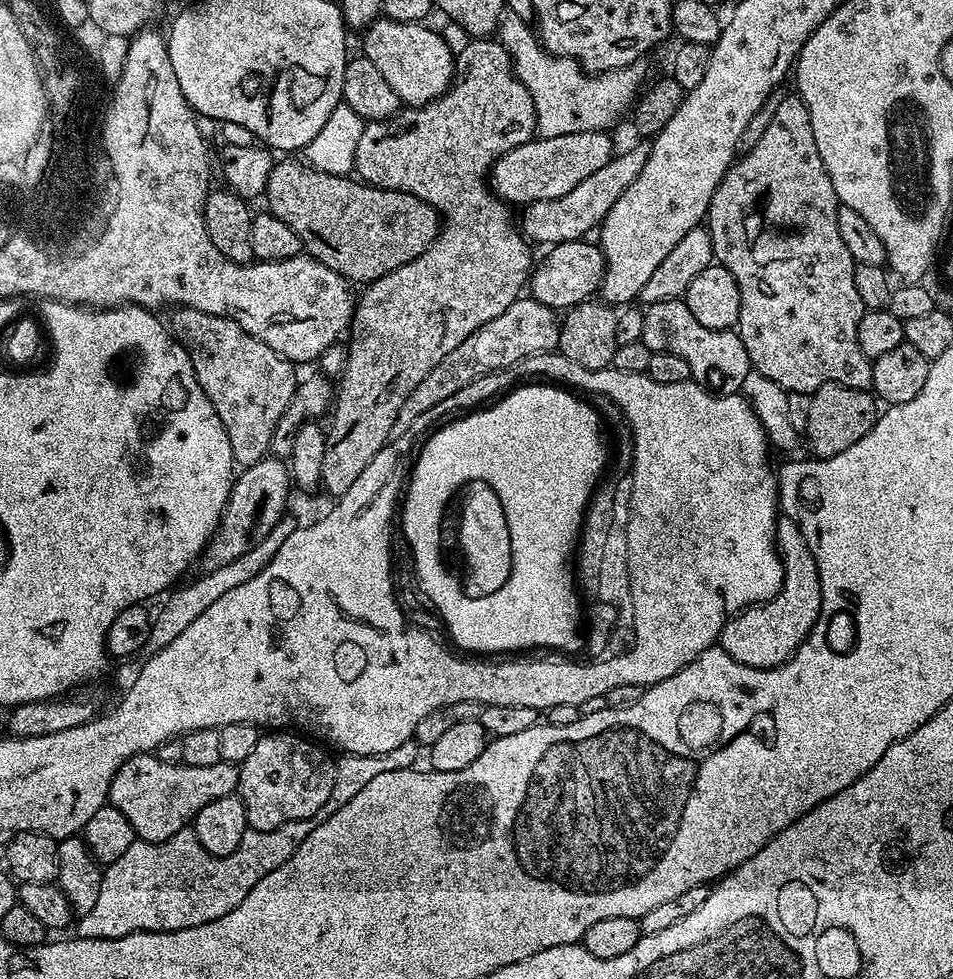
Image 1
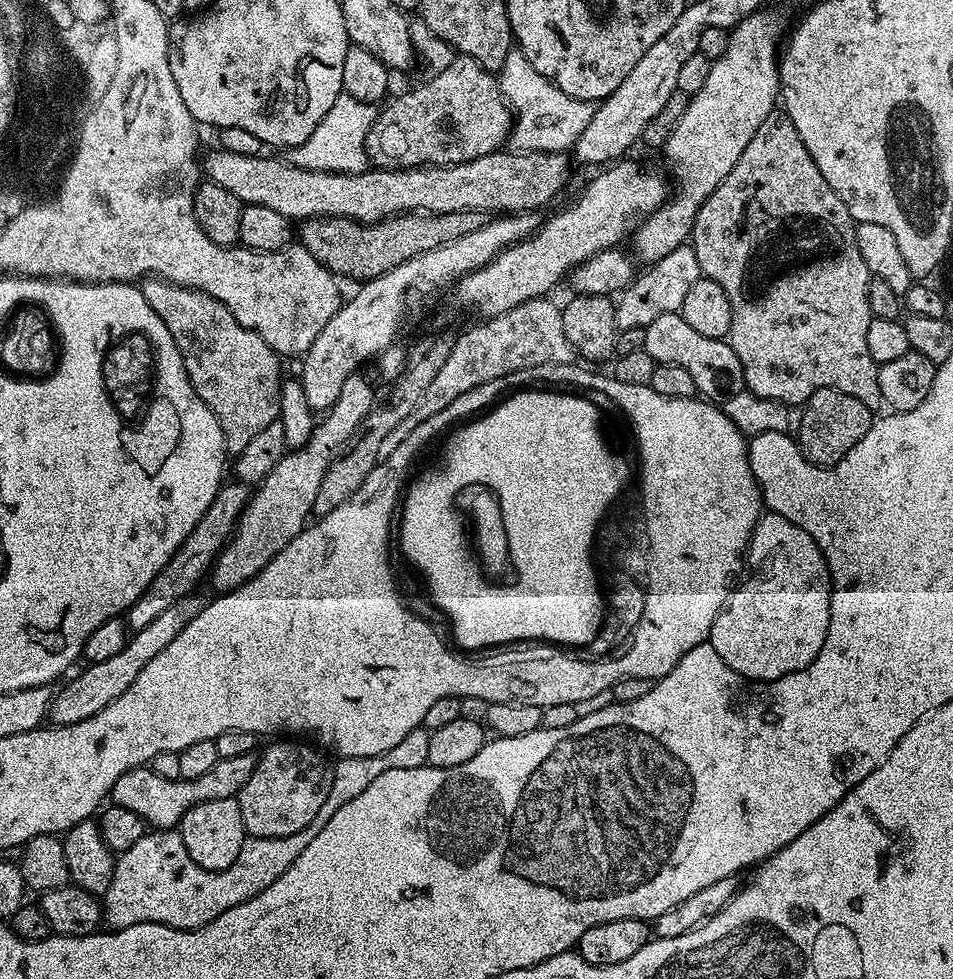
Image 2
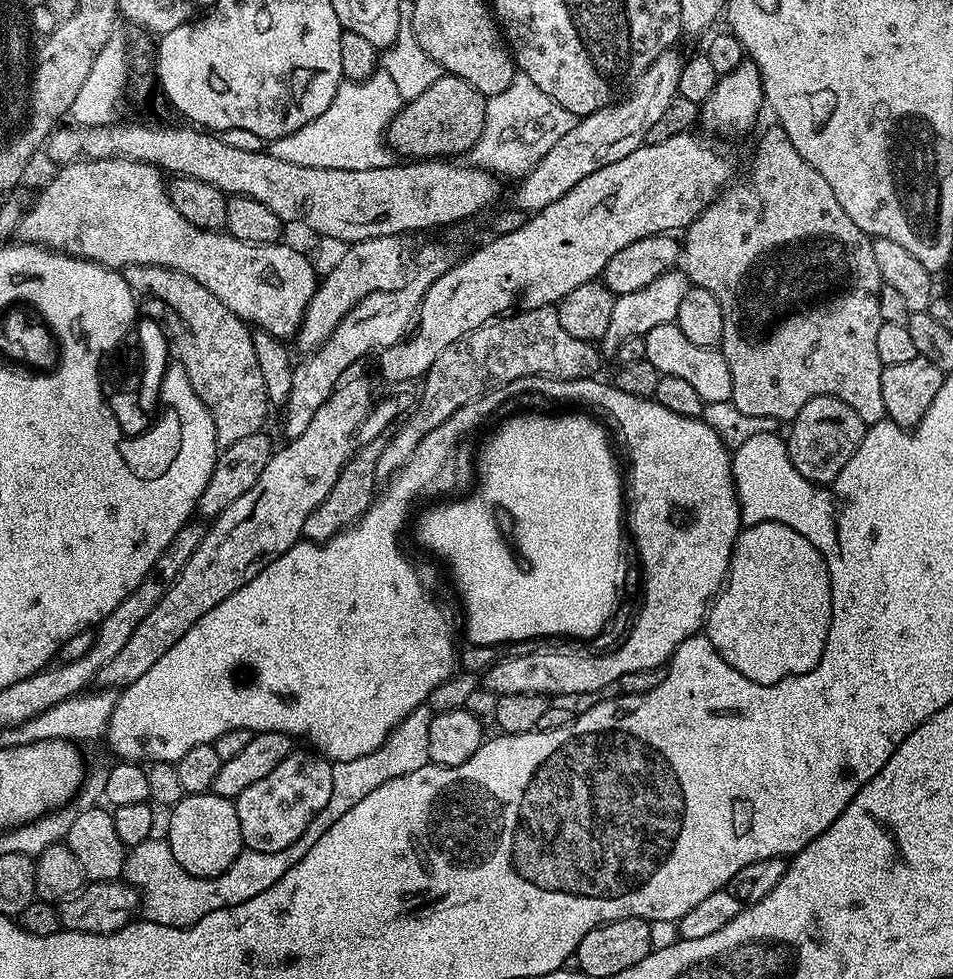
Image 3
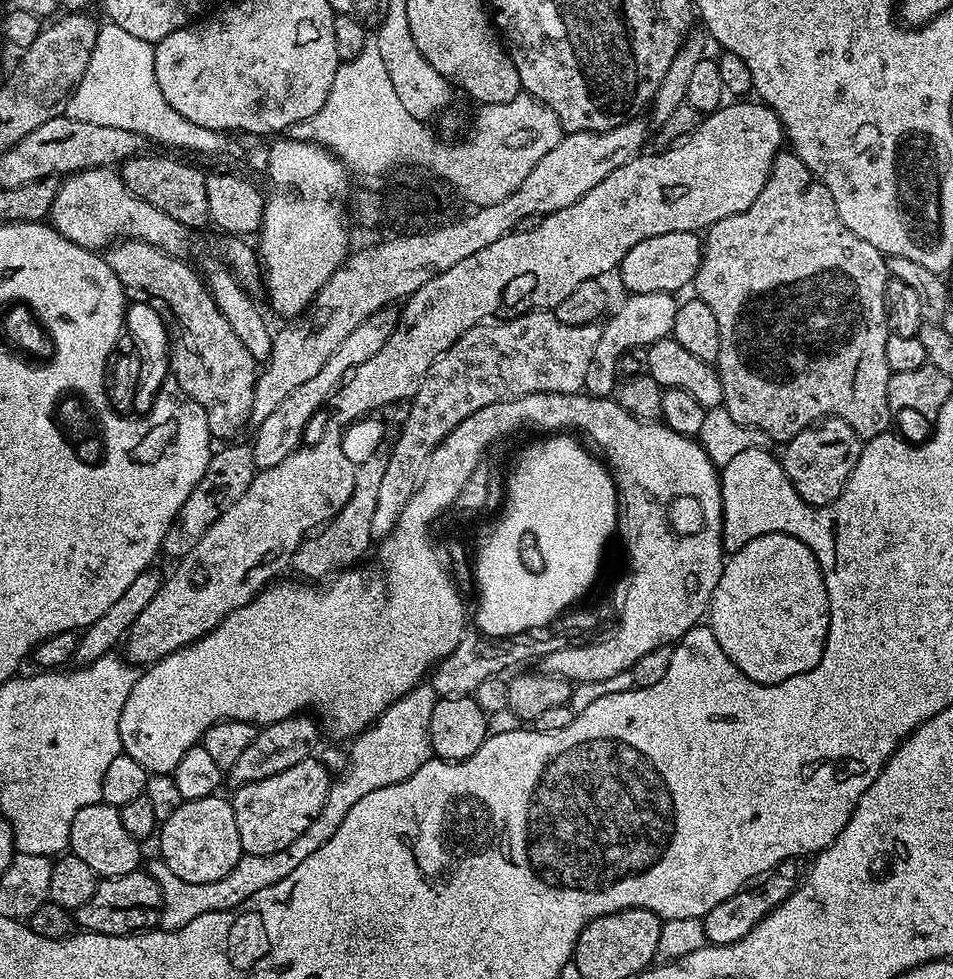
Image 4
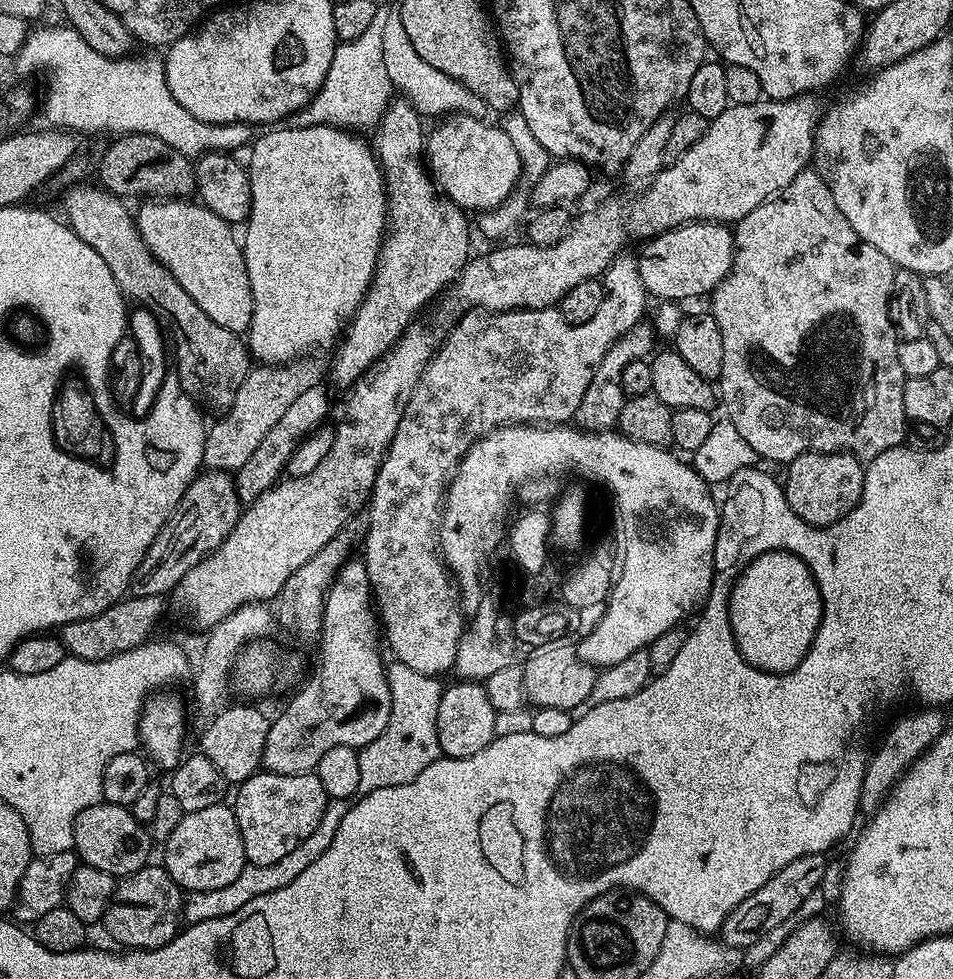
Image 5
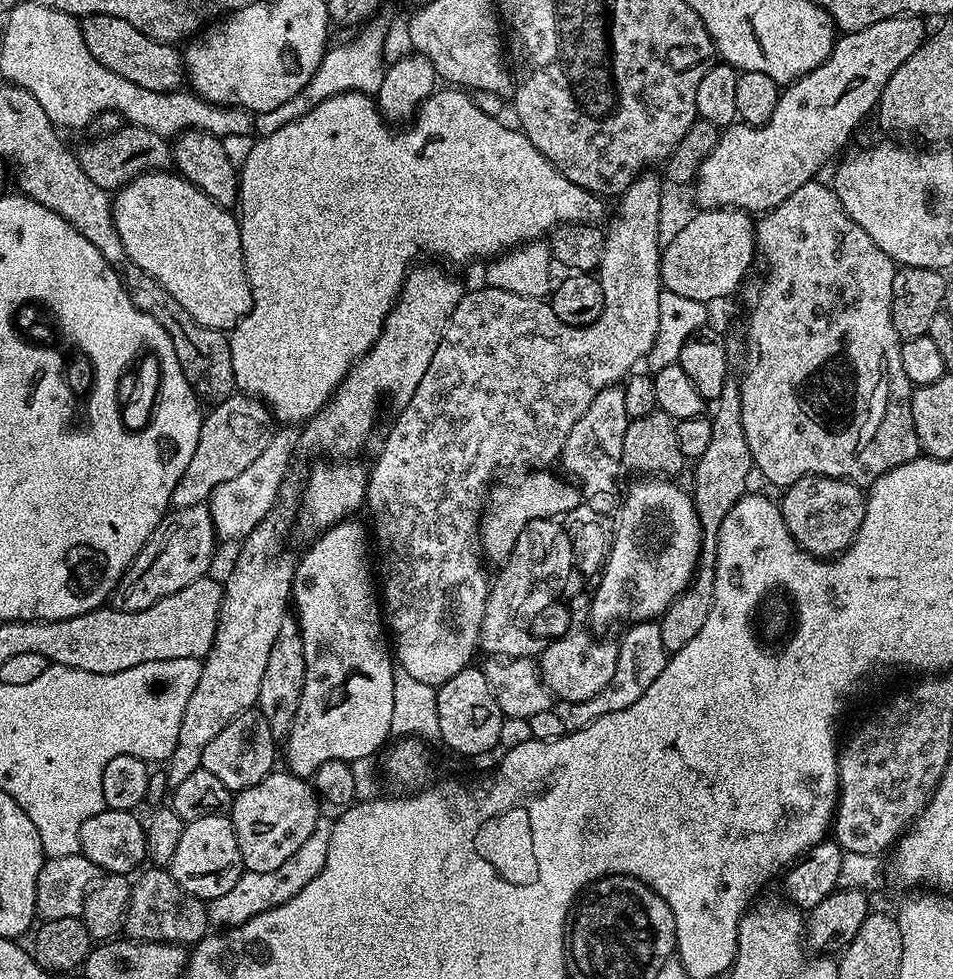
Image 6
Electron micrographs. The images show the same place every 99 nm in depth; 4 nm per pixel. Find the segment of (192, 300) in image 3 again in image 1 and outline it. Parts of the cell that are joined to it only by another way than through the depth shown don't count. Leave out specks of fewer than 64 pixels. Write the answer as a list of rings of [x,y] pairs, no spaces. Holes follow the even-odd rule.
[[[173,307],[172,324],[170,320],[170,331],[176,341],[188,352],[190,362],[194,366],[194,374],[198,378],[198,386],[210,398],[218,418],[222,418],[222,426],[226,430],[226,438],[230,438],[230,450],[232,459],[241,469],[249,468],[265,459],[269,455],[272,439],[274,438],[274,426],[278,426],[278,418],[290,406],[290,398],[294,394],[298,383],[297,369],[293,361],[285,360],[266,342],[254,338],[238,322],[234,322],[229,316],[215,316],[206,314],[202,310],[193,308]]]

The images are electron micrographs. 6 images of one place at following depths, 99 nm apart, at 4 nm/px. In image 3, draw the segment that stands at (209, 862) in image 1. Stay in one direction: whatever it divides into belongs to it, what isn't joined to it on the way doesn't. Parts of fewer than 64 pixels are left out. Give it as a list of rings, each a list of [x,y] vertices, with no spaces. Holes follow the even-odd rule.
[[[420,704],[388,735],[386,742],[382,742],[382,746],[378,746],[378,750],[374,750],[370,754],[362,754],[362,758],[354,758],[350,762],[333,763],[330,799],[327,800],[326,806],[322,806],[322,810],[318,810],[318,814],[312,819],[310,826],[306,826],[306,830],[300,835],[298,842],[286,846],[286,850],[278,850],[277,852],[244,850],[241,851],[239,858],[222,874],[195,876],[182,870],[182,866],[178,866],[178,862],[174,862],[174,854],[170,854],[167,839],[160,838],[160,841],[157,839],[155,842],[139,844],[127,849],[124,857],[123,879],[131,884],[140,896],[143,919],[162,926],[189,928],[202,918],[206,918],[206,914],[210,914],[214,910],[238,906],[238,902],[246,902],[250,898],[254,898],[254,894],[262,894],[262,890],[270,890],[270,886],[274,886],[274,882],[278,882],[278,878],[282,878],[282,874],[286,874],[286,870],[290,870],[290,866],[297,864],[306,854],[306,850],[311,850],[314,842],[318,842],[318,838],[322,838],[322,834],[326,834],[326,830],[330,830],[330,826],[334,826],[334,822],[338,822],[338,818],[342,818],[342,814],[346,814],[346,810],[351,810],[357,802],[362,802],[362,798],[366,798],[366,794],[378,790],[378,786],[382,786],[382,782],[390,782],[390,778],[402,778],[402,774],[414,774],[414,770],[422,770],[422,766],[426,766],[430,762],[428,758],[430,754],[430,722],[433,715],[432,709],[427,704]]]

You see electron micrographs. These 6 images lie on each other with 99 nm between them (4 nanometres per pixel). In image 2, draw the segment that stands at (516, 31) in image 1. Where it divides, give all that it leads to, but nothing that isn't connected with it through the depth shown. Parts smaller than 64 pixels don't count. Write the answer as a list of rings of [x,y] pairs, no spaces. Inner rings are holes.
[[[513,50],[506,54],[498,73],[500,93],[512,109],[513,122],[510,144],[517,152],[563,152],[567,153],[575,145],[576,139],[590,126],[594,111],[591,100],[570,98],[554,82],[550,82],[522,54]]]

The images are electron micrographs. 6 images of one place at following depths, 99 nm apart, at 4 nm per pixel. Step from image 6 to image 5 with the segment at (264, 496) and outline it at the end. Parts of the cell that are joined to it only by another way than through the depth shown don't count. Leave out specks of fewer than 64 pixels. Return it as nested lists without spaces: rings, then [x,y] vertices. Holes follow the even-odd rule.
[[[318,387],[306,390],[306,394],[298,394],[298,398],[294,398],[294,402],[286,409],[286,414],[282,414],[282,419],[270,429],[270,434],[262,438],[258,450],[250,454],[246,466],[242,466],[235,473],[236,492],[241,501],[251,502],[258,499],[266,489],[273,488],[285,475],[284,467],[291,462],[296,447],[328,416],[328,396],[324,391],[323,387]]]

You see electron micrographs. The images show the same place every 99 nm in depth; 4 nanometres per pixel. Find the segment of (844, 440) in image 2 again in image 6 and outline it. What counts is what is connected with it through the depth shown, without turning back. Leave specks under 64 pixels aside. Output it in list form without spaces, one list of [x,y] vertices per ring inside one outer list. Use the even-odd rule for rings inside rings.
[[[803,476],[779,497],[780,513],[790,534],[811,556],[836,558],[854,542],[864,517],[866,492],[859,484],[829,476]]]

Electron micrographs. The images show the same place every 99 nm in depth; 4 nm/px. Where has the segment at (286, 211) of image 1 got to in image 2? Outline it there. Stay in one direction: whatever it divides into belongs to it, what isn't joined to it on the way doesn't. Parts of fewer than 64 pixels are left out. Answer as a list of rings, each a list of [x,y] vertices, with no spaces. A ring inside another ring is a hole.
[[[452,211],[450,213],[400,213],[397,216],[388,217],[372,224],[360,224],[356,220],[342,219],[340,217],[325,217],[305,221],[302,225],[301,245],[308,253],[313,254],[316,261],[326,266],[333,275],[342,277],[350,276],[355,282],[363,282],[380,277],[388,273],[395,266],[401,265],[410,258],[416,258],[419,254],[428,250],[437,249],[457,238],[462,238],[471,231],[486,226],[492,218],[491,213],[484,211]]]

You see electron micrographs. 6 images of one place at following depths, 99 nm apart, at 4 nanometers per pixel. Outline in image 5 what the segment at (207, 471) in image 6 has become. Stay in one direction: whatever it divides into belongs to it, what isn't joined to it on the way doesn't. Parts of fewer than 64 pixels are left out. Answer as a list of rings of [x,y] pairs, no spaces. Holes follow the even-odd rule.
[[[301,358],[287,366],[256,366],[246,374],[242,386],[238,386],[238,394],[234,394],[232,405],[223,409],[222,414],[217,415],[220,417],[213,424],[211,421],[210,427],[205,431],[203,463],[205,469],[235,474],[242,466],[246,466],[250,454],[254,454],[254,450],[258,450],[262,438],[266,438],[266,434],[270,434],[270,429],[282,419],[282,414],[286,414],[286,409],[294,402],[294,398],[298,398],[298,394],[306,394],[306,390],[321,387],[320,379],[323,376],[325,379],[326,368],[325,365],[323,368],[318,361],[312,359],[316,358]]]

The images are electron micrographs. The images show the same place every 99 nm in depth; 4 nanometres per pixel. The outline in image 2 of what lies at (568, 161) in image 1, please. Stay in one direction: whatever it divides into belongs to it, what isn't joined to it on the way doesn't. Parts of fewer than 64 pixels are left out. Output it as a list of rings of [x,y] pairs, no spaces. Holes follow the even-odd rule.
[[[501,150],[461,164],[330,173],[296,168],[280,158],[271,160],[266,154],[243,156],[215,151],[202,164],[209,181],[230,190],[243,205],[270,206],[293,222],[340,217],[372,224],[400,213],[535,212],[550,203],[568,180],[569,157],[563,152]]]

